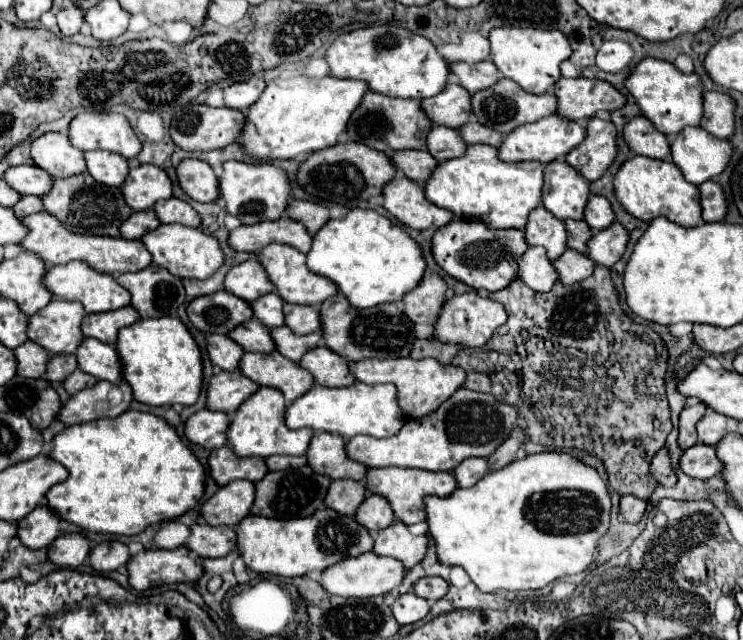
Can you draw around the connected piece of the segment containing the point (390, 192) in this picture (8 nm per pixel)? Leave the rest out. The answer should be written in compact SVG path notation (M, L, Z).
M397 175L393 181L385 185L383 197L385 197L383 207L399 223L411 229L437 231L455 217L451 211L429 203L425 199L425 189L403 175Z

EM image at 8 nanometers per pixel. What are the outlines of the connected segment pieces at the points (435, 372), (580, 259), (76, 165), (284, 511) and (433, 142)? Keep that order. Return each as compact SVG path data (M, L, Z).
M399 357L399 359L363 359L359 363L349 363L351 373L355 375L357 381L375 385L375 383L393 383L397 387L397 399L399 407L403 409L405 415L409 417L423 417L435 411L445 399L453 395L455 389L459 389L467 375L461 367L455 365L445 365L439 363L437 359L411 359L411 357Z
M567 249L553 265L559 273L559 281L565 285L587 279L587 275L591 275L591 271L595 271L595 263L591 263L591 259L587 259L585 253L579 253L579 251L575 253L571 249Z
M45 133L35 139L31 145L31 157L35 165L53 177L71 177L87 171L83 151L71 147L65 133Z
M297 467L297 469L285 469L285 471L271 471L265 475L259 483L255 483L255 503L251 513L263 515L263 517L275 517L275 519L295 519L295 517L309 517L317 509L323 507L323 499L327 495L327 487L331 485L331 479L325 475L315 475L311 467Z
M435 125L433 131L427 135L427 149L437 161L447 161L465 155L467 143L463 143L463 137L457 129Z

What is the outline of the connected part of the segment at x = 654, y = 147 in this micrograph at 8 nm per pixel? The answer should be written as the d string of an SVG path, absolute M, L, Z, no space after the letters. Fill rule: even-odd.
M635 117L629 121L623 129L623 137L627 145L637 153L653 159L671 159L671 145L669 139L651 127L651 121L647 117Z

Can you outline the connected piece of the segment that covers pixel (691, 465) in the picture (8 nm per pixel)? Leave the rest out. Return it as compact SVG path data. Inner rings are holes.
M697 443L685 449L679 465L687 475L703 481L721 473L723 469L723 463L719 463L719 459L715 457L715 447L707 447L705 443Z

